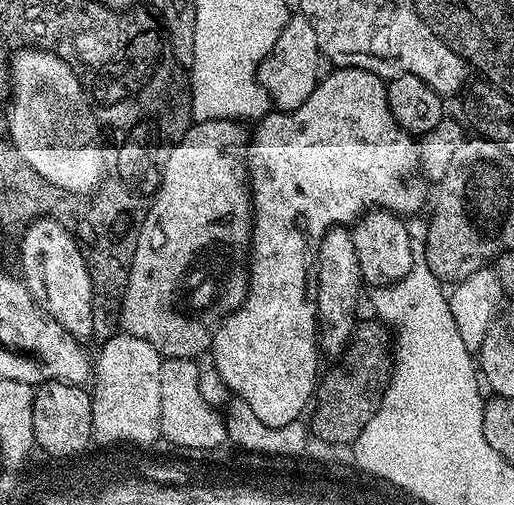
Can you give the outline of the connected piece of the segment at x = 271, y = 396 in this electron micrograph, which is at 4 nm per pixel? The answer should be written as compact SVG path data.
M336 67L332 72L325 74L317 82L314 93L306 97L302 105L293 111L273 110L255 124L256 132L250 135L250 142L246 148L246 170L248 186L252 192L252 210L254 222L252 224L252 241L250 244L250 270L248 273L248 296L244 303L232 312L225 315L216 328L216 336L212 339L211 354L216 354L216 371L220 379L232 390L231 394L237 399L246 401L250 409L266 425L281 427L297 422L304 410L309 410L314 396L318 391L318 374L316 375L316 355L318 356L318 320L316 318L316 246L332 227L337 225L352 225L369 209L383 209L395 213L400 217L416 215L424 207L428 199L428 187L425 172L422 170L422 156L419 142L408 132L403 131L394 121L388 104L388 89L385 80L379 79L374 73L363 71L357 67Z

